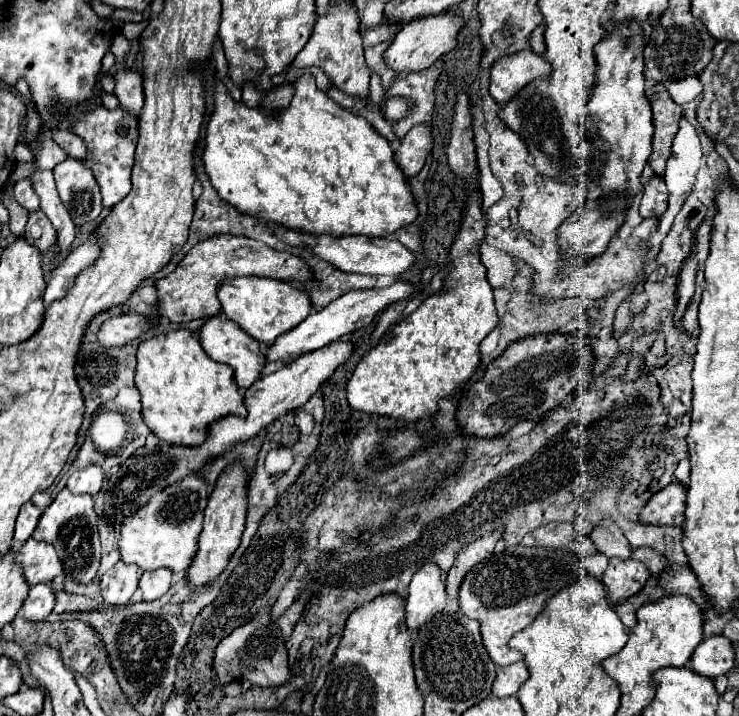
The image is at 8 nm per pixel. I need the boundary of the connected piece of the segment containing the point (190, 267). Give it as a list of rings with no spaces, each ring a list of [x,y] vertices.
[[[213,235],[193,245],[193,249],[179,261],[177,269],[165,279],[159,279],[155,283],[155,289],[157,289],[155,315],[167,317],[171,323],[187,323],[193,319],[219,315],[221,305],[217,301],[217,289],[223,279],[233,279],[239,275],[265,275],[265,277],[281,279],[281,281],[299,279],[301,283],[311,279],[307,263],[295,255],[279,253],[267,247],[265,243],[253,241],[249,237]]]

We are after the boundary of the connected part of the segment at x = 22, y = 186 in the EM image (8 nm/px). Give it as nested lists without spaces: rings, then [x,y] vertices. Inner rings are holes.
[[[31,177],[15,183],[15,199],[17,199],[27,211],[35,211],[35,209],[39,207],[39,197],[37,197],[37,193],[35,193],[35,189],[33,189]]]

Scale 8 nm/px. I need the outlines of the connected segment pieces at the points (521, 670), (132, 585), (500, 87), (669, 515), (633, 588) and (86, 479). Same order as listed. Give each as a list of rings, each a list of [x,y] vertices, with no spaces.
[[[517,661],[509,667],[501,667],[497,669],[497,679],[493,683],[493,695],[495,697],[507,697],[507,695],[515,695],[517,689],[521,687],[521,683],[527,679],[527,665],[525,661]]]
[[[117,561],[109,571],[101,575],[101,593],[105,603],[113,607],[127,605],[137,589],[141,573],[143,573],[141,567]]]
[[[531,49],[503,57],[491,69],[491,97],[503,105],[513,99],[523,87],[541,77],[551,75],[551,65]]]
[[[671,483],[657,491],[639,513],[639,523],[643,525],[663,525],[677,527],[685,521],[685,487]]]
[[[637,559],[609,561],[609,567],[603,573],[603,583],[613,603],[623,603],[629,597],[637,595],[647,585],[647,581],[649,581],[649,571]]]
[[[89,465],[81,471],[75,471],[67,481],[67,489],[71,489],[73,493],[89,493],[89,495],[97,495],[101,485],[103,485],[103,469],[99,465]]]

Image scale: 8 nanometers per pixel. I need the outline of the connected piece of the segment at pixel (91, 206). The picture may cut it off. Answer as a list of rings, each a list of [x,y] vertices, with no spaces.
[[[67,157],[55,169],[55,185],[63,205],[67,207],[75,225],[91,223],[101,213],[99,185],[89,167],[81,159]]]

